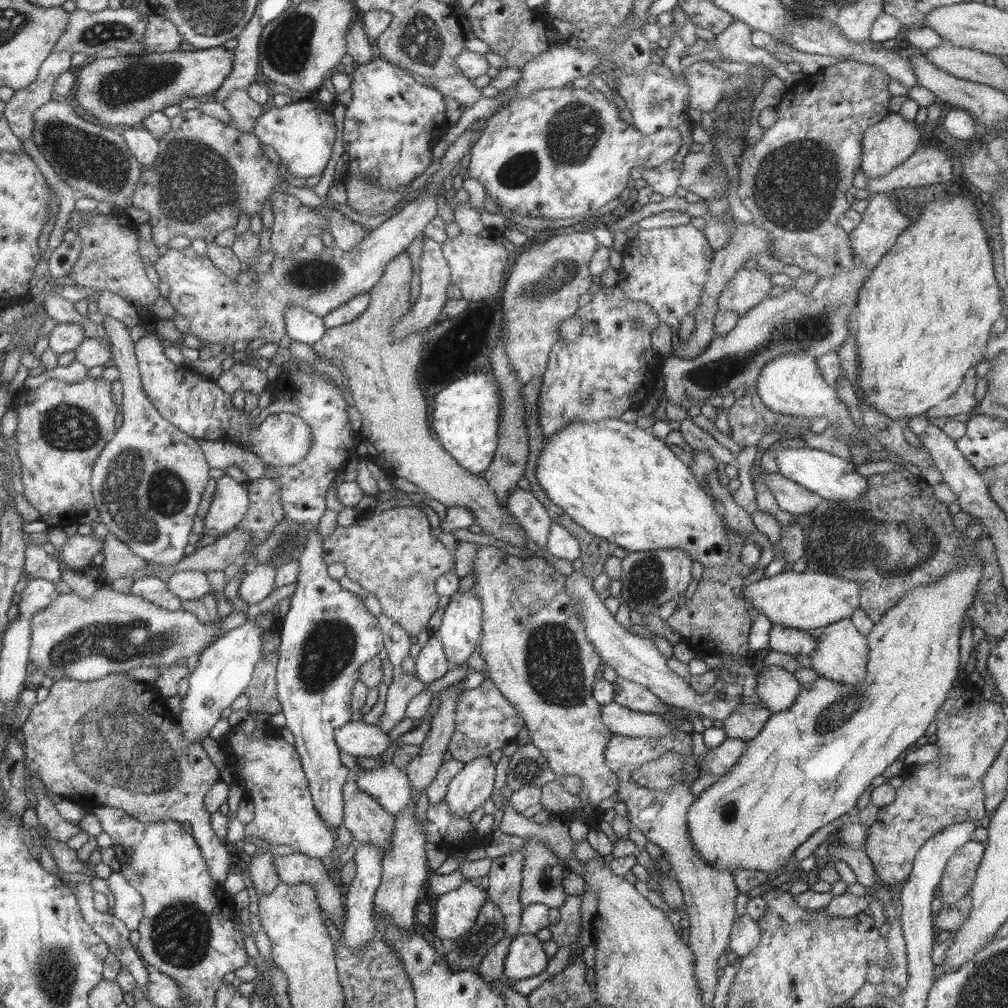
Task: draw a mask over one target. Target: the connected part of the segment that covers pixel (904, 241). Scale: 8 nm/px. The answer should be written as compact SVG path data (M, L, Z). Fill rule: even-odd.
M945 194L940 198L925 204L917 219L911 222L906 229L900 233L895 245L887 252L883 260L875 266L859 288L857 302L858 316L856 318L856 344L858 344L858 385L856 388L863 394L863 399L868 401L880 412L886 413L889 417L904 424L908 419L924 415L928 409L938 407L942 401L950 398L956 390L963 384L964 376L971 367L976 367L977 363L986 354L986 343L990 339L993 324L1003 316L1002 290L995 277L993 267L993 252L991 251L985 228L982 224L981 212L974 205L970 198L960 194Z

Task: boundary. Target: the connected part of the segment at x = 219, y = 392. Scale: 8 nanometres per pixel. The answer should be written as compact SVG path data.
M146 334L140 338L135 343L135 356L139 360L143 391L147 397L165 419L194 439L239 443L239 447L256 454L270 466L294 466L304 461L310 453L313 430L304 418L292 413L276 413L255 425L250 414L244 409L235 408L232 397L216 382L210 382L206 377L202 378L190 370L184 370L182 365L170 362L164 354L164 346L158 336Z

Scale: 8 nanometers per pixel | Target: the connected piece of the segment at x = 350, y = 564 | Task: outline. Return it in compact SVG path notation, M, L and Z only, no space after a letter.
M412 503L384 510L375 515L368 512L364 516L365 527L350 528L338 525L336 530L323 539L323 560L329 565L335 561L346 567L346 576L360 584L368 593L374 594L380 601L382 613L400 625L411 637L418 636L426 626L432 614L438 610L440 596L436 594L436 578L452 570L454 556L442 541L432 535L432 528L422 509Z

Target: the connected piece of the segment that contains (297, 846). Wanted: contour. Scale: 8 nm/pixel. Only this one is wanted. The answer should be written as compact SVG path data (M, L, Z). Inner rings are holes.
M242 724L230 726L220 740L220 747L230 757L227 764L233 767L236 785L254 804L256 816L246 825L246 836L256 836L270 845L290 846L295 853L320 860L327 871L340 871L340 856L337 859L333 856L338 844L337 836L326 827L316 812L308 789L308 778L295 747L268 724L255 728L251 734L244 732Z

